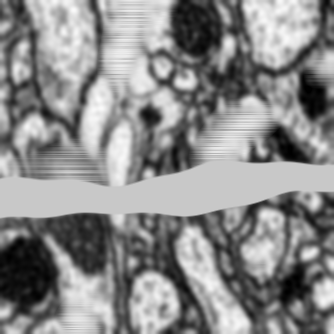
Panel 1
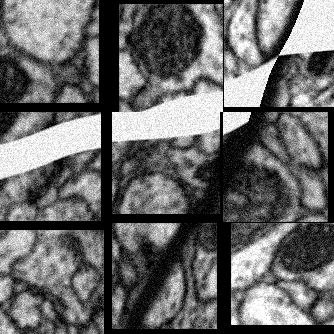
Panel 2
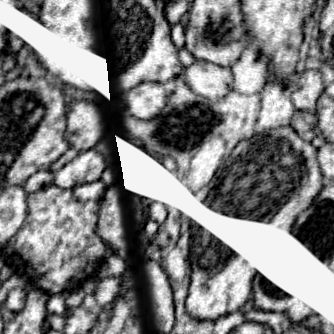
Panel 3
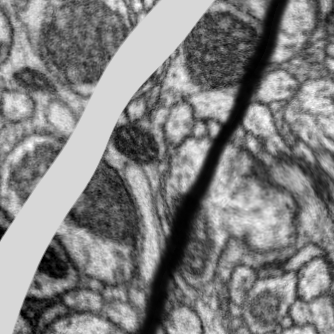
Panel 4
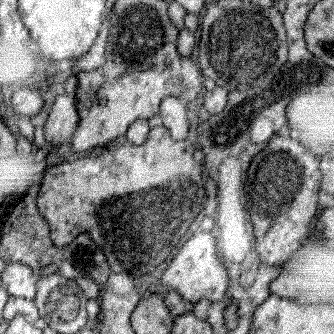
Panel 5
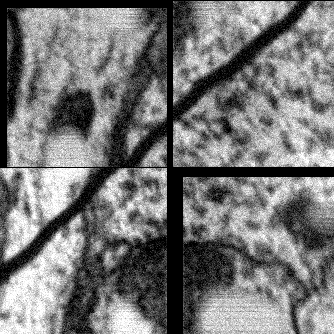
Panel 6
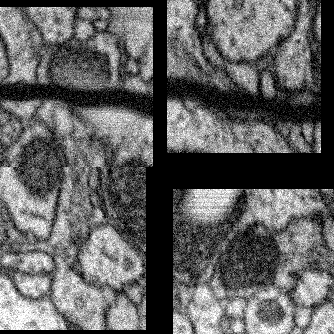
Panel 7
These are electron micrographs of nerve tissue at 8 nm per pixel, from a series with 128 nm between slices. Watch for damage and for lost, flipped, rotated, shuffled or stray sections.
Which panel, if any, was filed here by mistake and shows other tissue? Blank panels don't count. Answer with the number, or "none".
6

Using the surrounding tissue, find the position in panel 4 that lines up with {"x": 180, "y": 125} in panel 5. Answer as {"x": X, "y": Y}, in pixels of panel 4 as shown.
{"x": 169, "y": 135}

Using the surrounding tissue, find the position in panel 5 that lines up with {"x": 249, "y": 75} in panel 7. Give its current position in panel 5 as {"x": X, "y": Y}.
{"x": 68, "y": 66}

